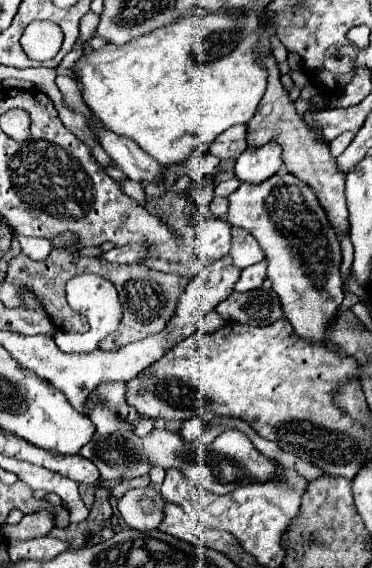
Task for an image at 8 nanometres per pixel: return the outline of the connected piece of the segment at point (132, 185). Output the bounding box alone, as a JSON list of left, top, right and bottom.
[120,178,144,204]

